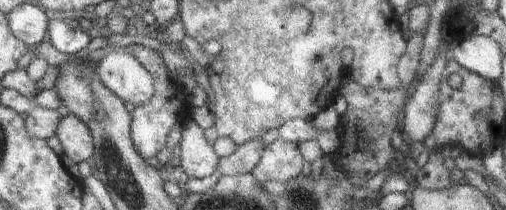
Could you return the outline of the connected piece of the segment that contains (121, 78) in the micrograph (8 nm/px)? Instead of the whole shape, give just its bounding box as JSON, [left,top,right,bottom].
[97,47,153,106]

